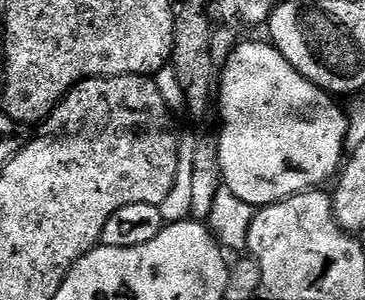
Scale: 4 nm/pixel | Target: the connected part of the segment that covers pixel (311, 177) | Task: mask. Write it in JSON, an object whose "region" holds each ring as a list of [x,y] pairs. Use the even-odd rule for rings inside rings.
{"region":[[[263,41],[263,43],[242,43],[238,48],[235,49],[234,52],[231,53],[230,56],[226,59],[226,64],[221,64],[220,67],[220,86],[217,88],[217,102],[220,104],[220,134],[219,134],[219,168],[222,171],[222,180],[221,182],[224,184],[224,187],[230,190],[236,197],[240,199],[240,201],[246,202],[248,205],[255,209],[261,209],[267,207],[268,205],[272,205],[273,203],[279,203],[281,199],[287,199],[288,197],[292,197],[293,195],[299,195],[300,193],[304,193],[305,191],[313,191],[315,189],[321,188],[322,183],[329,184],[331,180],[335,178],[339,174],[340,168],[344,163],[344,156],[347,154],[346,149],[346,113],[341,103],[331,92],[322,90],[321,87],[317,87],[315,83],[312,81],[308,81],[305,77],[303,77],[299,71],[297,71],[292,65],[288,65],[288,61],[286,58],[281,55],[280,52],[274,47],[273,43],[269,41]]]}

